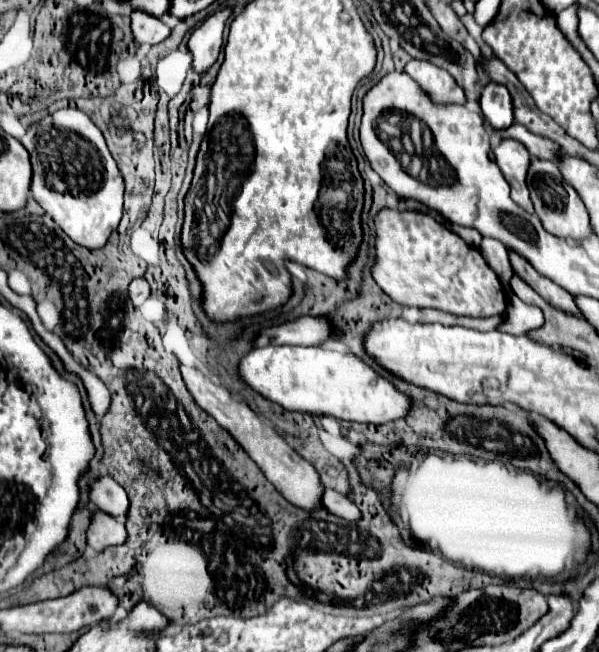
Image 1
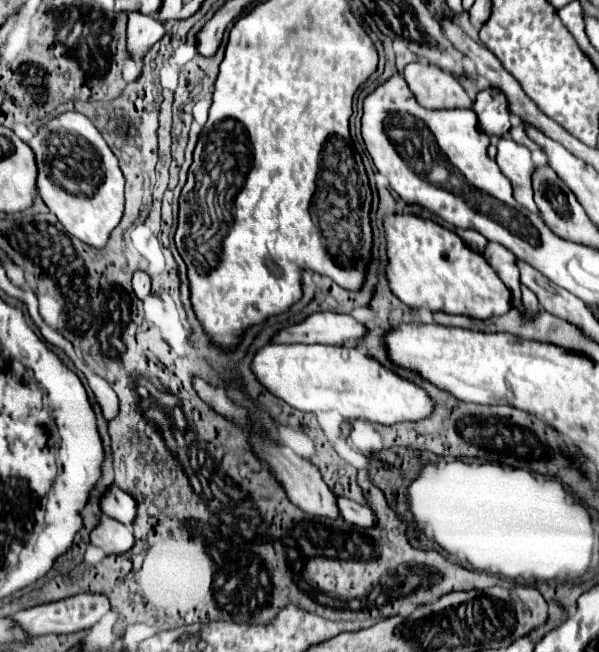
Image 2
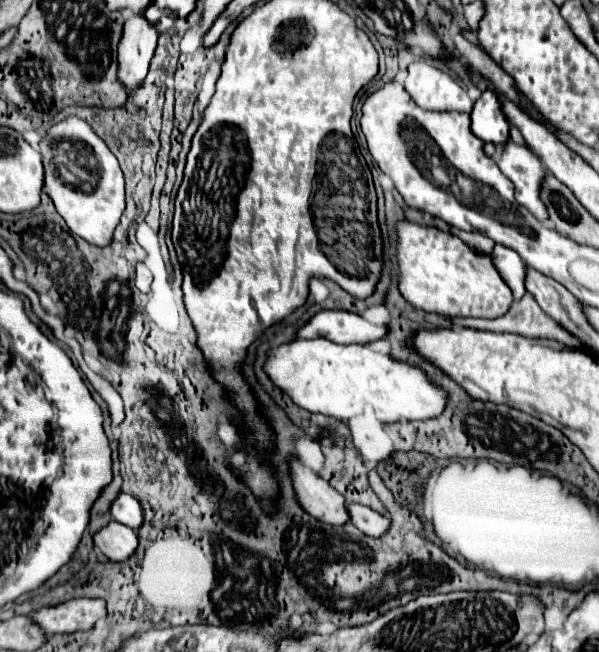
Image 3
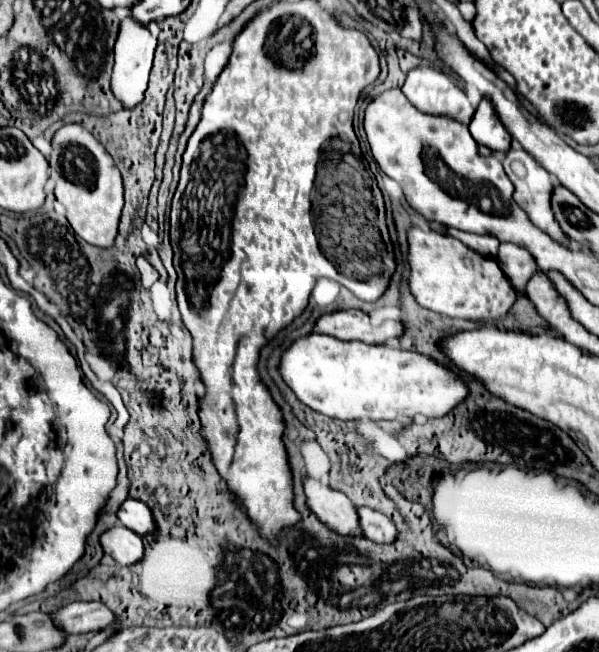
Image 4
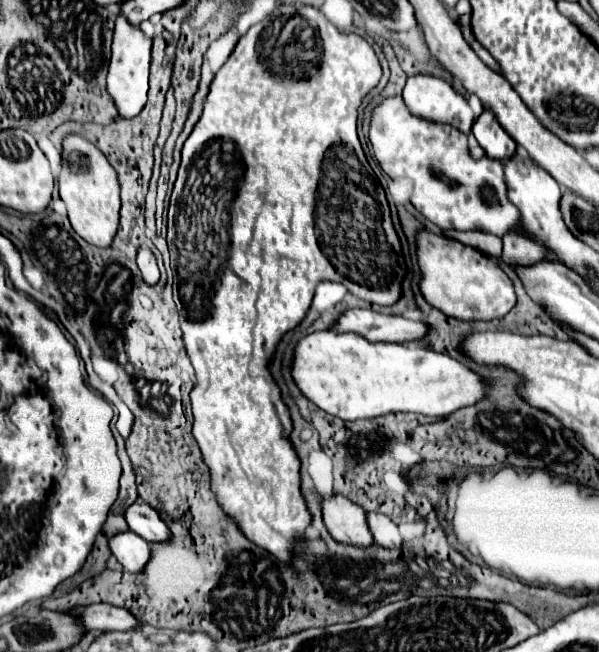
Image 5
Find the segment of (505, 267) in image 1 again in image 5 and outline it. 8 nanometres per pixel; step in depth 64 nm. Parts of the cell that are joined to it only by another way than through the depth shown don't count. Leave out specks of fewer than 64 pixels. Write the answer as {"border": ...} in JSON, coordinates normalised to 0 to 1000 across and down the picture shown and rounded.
{"border":[[[848,359],[838,365],[838,371],[838,402],[848,405],[855,414],[861,414],[861,408],[891,408],[895,399],[902,399],[908,390],[891,368],[871,362]]]}

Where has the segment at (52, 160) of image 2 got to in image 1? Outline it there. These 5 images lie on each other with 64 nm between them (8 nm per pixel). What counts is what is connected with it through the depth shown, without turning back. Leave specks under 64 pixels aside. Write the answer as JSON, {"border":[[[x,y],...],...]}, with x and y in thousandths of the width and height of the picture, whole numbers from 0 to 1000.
{"border":[[[104,166],[67,187],[57,187],[47,193],[43,206],[33,212],[37,224],[50,233],[53,248],[53,304],[73,319],[73,325],[134,377],[140,380],[170,380],[180,368],[180,362],[194,353],[200,334],[204,334],[204,298],[207,298],[207,279],[197,267],[194,248],[184,239],[170,202],[160,196],[160,190],[130,166]]]}

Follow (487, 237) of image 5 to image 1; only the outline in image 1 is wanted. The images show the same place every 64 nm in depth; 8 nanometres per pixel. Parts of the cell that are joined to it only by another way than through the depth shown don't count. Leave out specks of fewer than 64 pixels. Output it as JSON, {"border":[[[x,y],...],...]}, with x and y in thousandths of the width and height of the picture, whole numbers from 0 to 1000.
{"border":[[[755,344],[751,353],[761,356],[761,359],[768,359],[768,362],[771,362],[781,374],[788,374],[791,380],[798,380],[801,371],[805,371],[805,359],[801,359],[795,350],[778,350],[778,347],[761,347],[761,344]]]}

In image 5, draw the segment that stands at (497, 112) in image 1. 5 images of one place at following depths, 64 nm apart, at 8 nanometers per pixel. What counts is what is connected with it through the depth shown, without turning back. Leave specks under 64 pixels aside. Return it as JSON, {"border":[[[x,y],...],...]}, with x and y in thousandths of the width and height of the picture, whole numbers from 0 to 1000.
{"border":[[[808,166],[808,172],[791,184],[788,206],[818,242],[848,245],[861,233],[861,218],[848,209],[848,202],[841,202],[841,196],[835,196],[828,178],[815,166]]]}

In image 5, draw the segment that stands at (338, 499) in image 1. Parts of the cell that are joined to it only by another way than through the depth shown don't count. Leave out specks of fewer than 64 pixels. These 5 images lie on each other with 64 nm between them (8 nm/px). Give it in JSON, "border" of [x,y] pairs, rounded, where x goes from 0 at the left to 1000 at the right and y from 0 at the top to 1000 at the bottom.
{"border":[[[611,785],[611,801],[621,816],[621,825],[631,837],[641,840],[664,840],[671,831],[671,822],[664,816],[664,807],[641,788],[634,785]]]}

